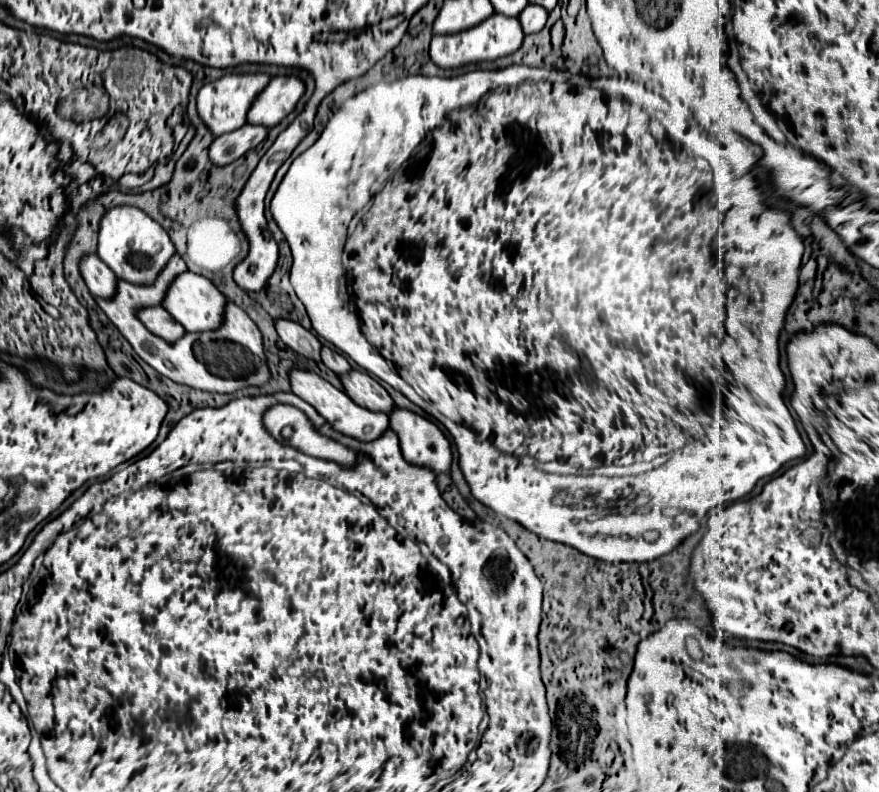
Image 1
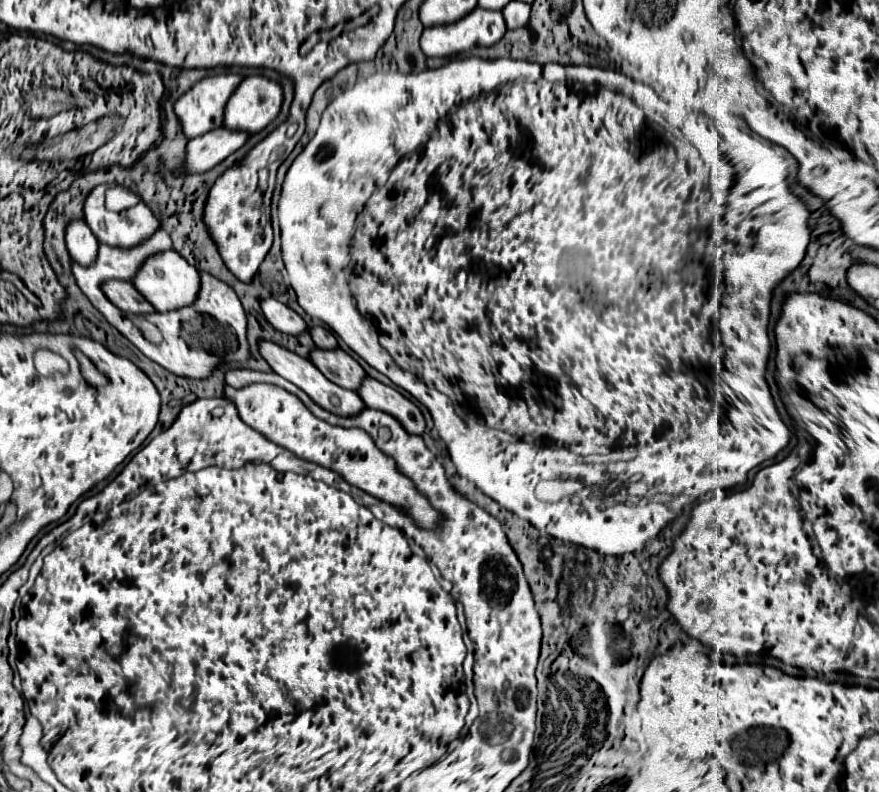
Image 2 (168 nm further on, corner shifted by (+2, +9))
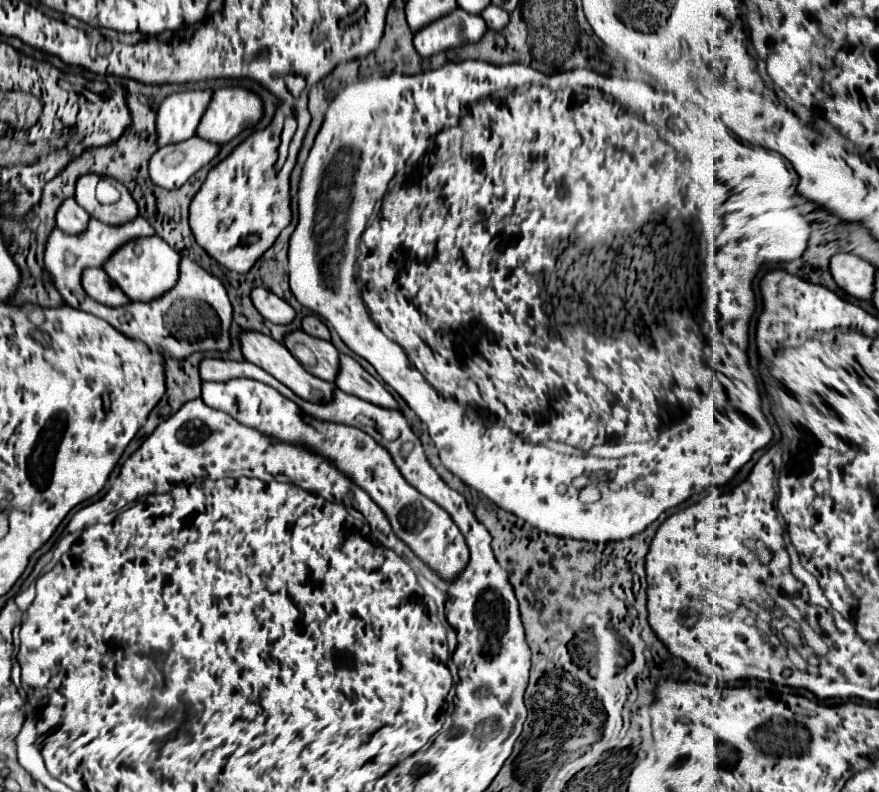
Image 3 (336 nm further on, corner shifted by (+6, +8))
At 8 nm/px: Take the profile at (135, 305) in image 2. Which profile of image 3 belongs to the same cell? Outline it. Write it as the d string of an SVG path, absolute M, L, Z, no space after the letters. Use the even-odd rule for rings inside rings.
M88 267L82 273L82 287L84 291L98 303L102 305L110 305L110 307L120 307L124 303L128 303L130 299L120 291L120 287L116 287L108 275L104 275L102 269L98 267Z

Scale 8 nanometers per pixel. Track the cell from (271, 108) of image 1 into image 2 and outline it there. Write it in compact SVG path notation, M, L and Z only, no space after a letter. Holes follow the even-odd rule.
M248 76L228 100L224 126L250 134L260 132L278 116L282 100L280 82L266 76Z

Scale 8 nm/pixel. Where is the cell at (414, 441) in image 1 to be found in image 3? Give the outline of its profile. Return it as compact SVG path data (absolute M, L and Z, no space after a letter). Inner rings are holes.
M340 355L340 369L336 375L336 385L340 385L342 391L356 395L364 401L370 401L374 405L382 405L388 409L396 409L396 401L394 397L384 389L384 385L380 381L376 381L366 369L362 369L362 365L358 361L354 361L348 355Z

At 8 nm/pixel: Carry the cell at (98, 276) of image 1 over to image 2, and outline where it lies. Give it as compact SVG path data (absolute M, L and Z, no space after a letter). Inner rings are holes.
M76 220L66 228L66 248L80 266L92 266L96 262L98 242L84 220Z

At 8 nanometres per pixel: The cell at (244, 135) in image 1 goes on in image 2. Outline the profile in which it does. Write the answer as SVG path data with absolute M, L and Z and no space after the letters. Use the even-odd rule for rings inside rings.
M222 126L220 130L210 130L200 138L188 140L188 146L186 146L188 158L186 158L186 164L182 166L182 172L200 174L214 168L230 154L234 154L238 148L242 148L248 138L250 134L242 130L228 130Z

